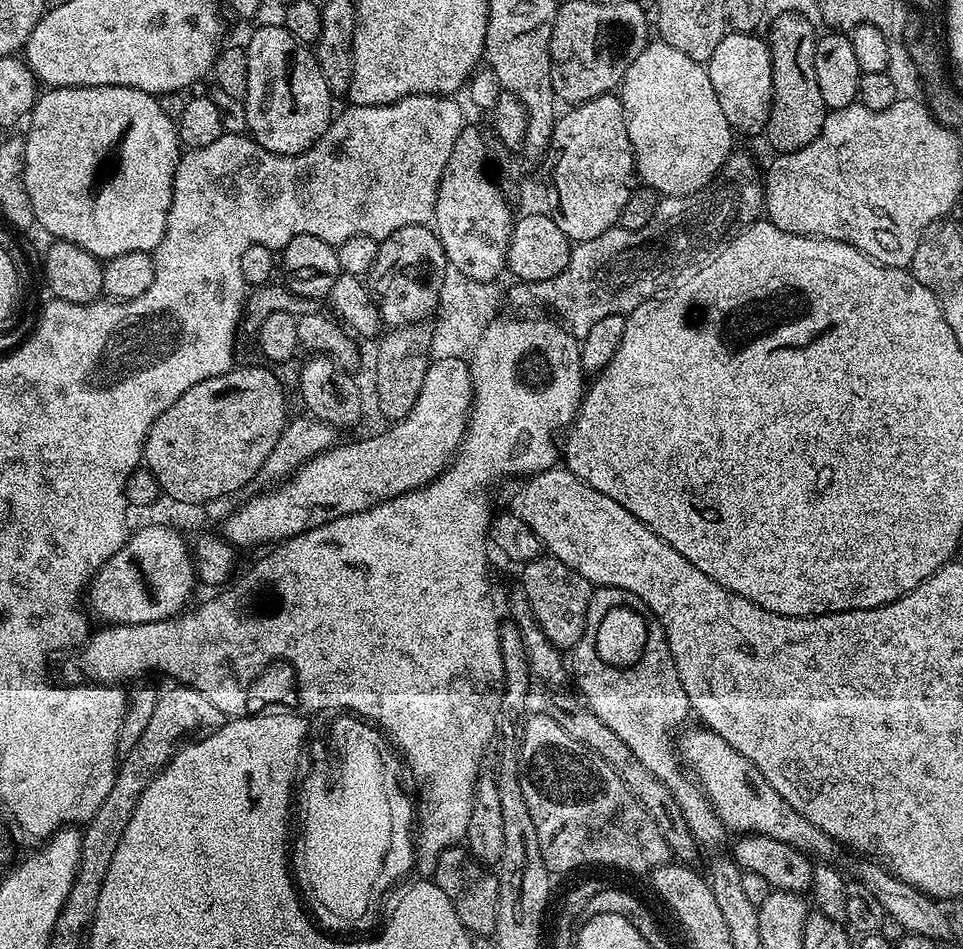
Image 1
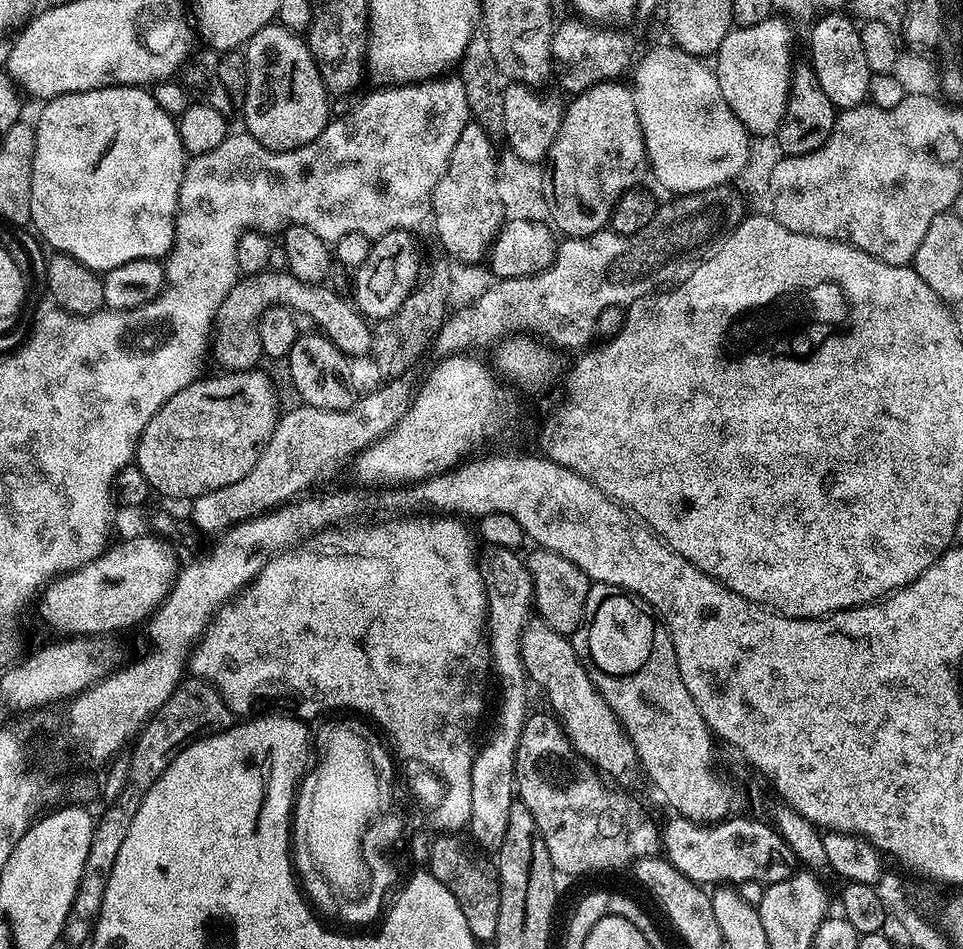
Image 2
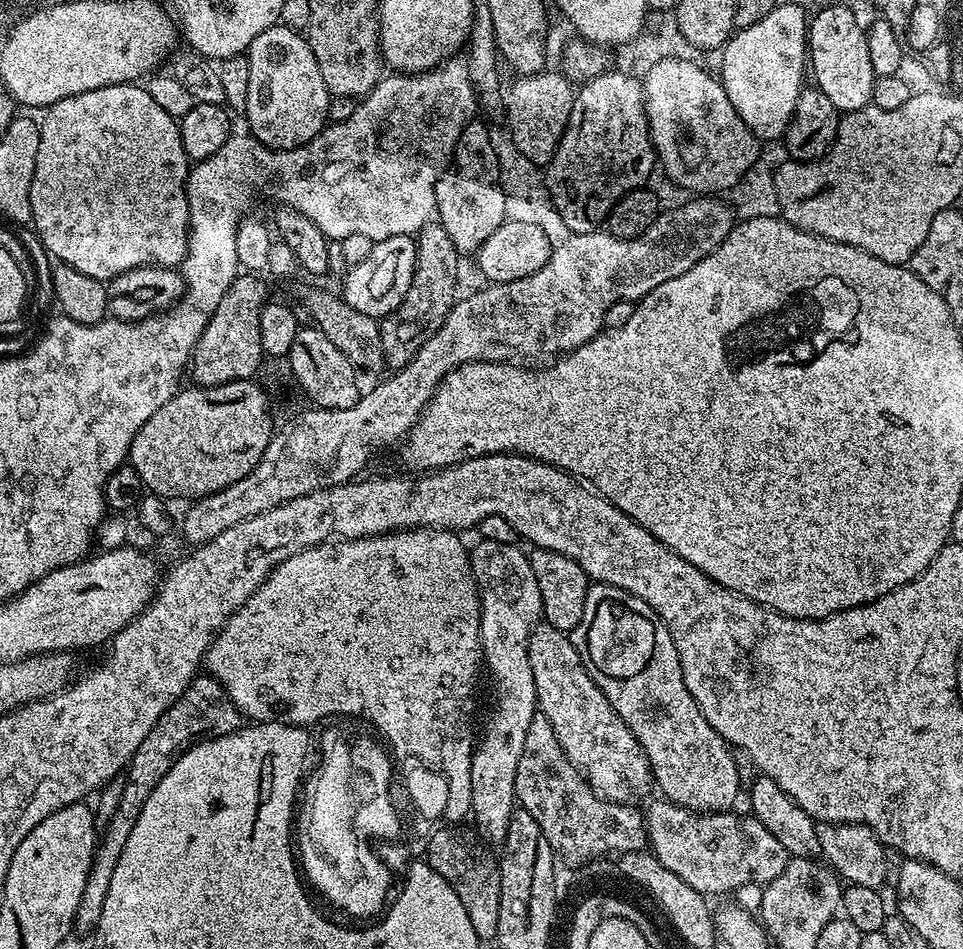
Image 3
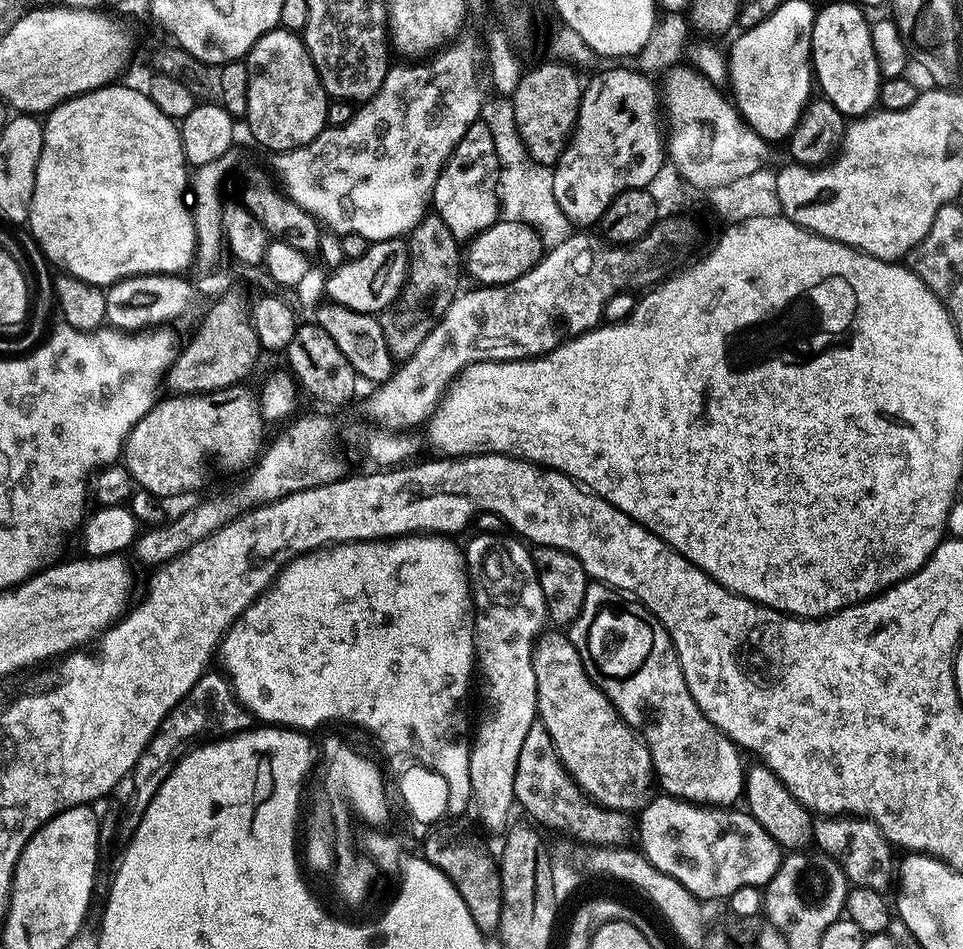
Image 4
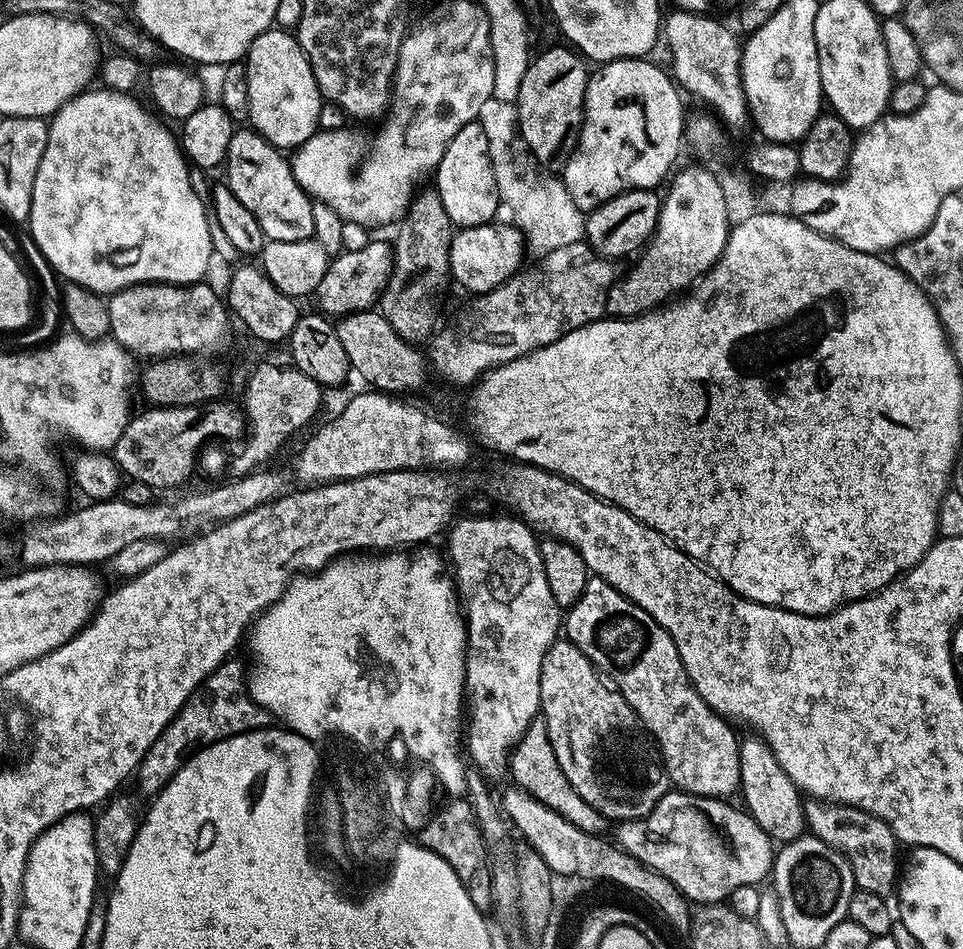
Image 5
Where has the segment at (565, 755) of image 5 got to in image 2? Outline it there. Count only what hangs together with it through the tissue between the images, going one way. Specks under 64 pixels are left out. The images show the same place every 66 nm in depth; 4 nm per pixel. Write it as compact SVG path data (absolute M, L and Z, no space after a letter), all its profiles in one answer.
M539 614L529 615L528 621L522 626L520 657L527 679L544 687L544 692L552 703L551 711L568 741L581 756L609 777L620 776L632 767L637 767L634 746L621 728L619 718L612 713L610 706L586 674L569 637L558 634L558 630L550 630L550 626L546 626Z

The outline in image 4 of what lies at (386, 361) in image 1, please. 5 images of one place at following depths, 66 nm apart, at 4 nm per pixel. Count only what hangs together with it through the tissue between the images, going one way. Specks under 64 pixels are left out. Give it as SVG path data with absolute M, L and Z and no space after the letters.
M425 214L406 236L408 275L390 310L379 313L378 319L386 334L386 340L395 357L408 358L422 342L426 334L446 314L450 302L458 294L456 279L462 276L462 248L456 235L437 214Z

